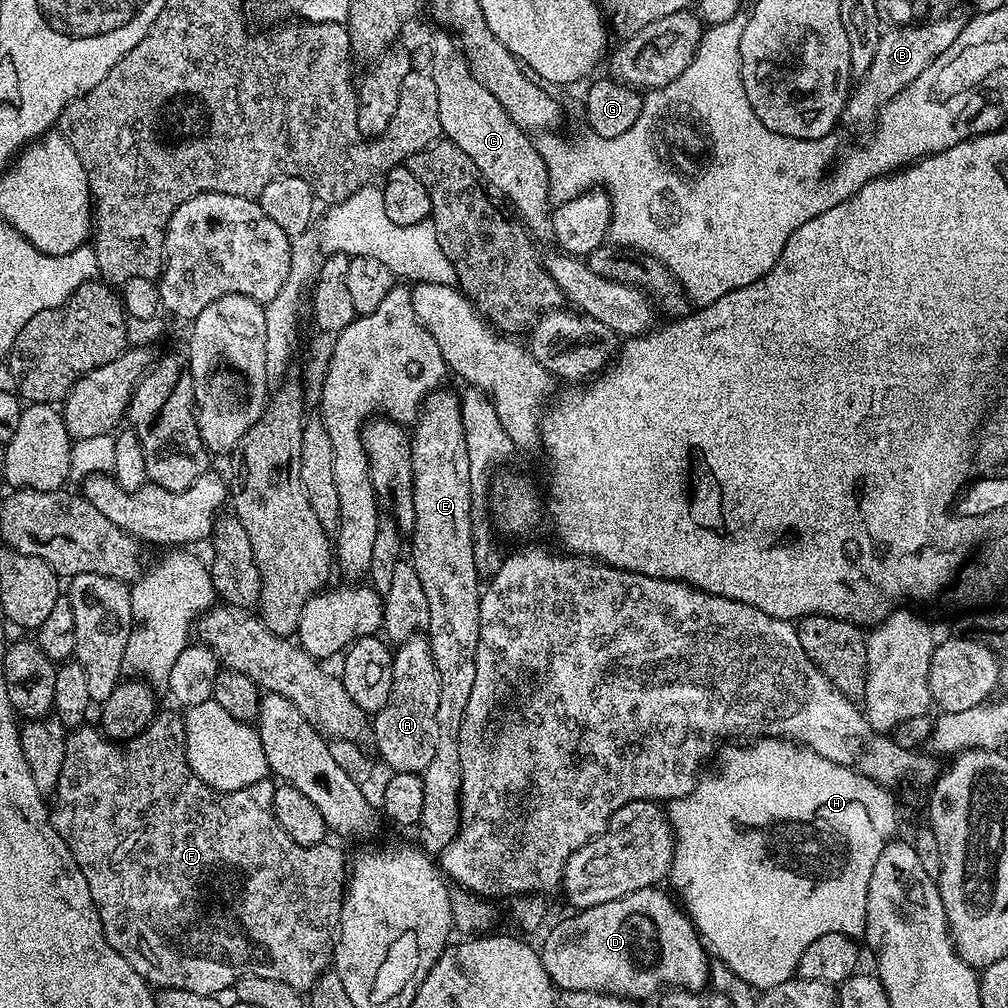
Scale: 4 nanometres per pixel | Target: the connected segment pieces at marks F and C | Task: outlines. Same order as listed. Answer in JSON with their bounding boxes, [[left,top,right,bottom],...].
[[50,712,346,996],[430,35,552,241]]

